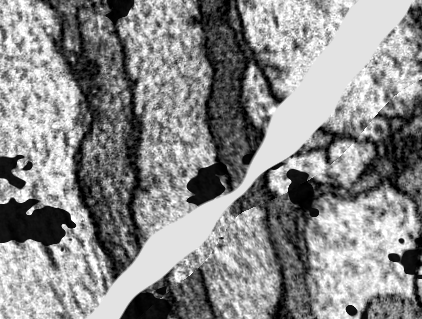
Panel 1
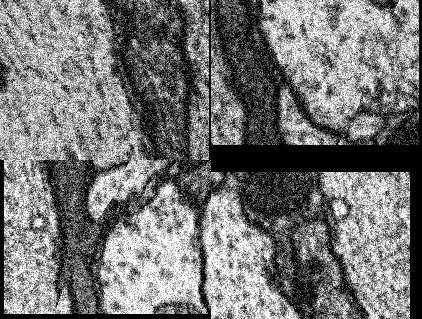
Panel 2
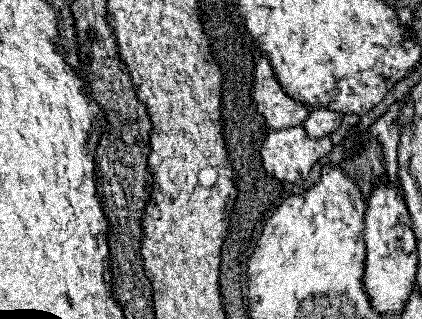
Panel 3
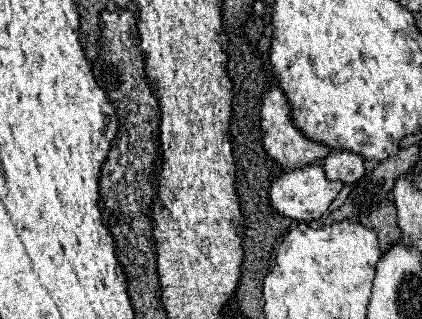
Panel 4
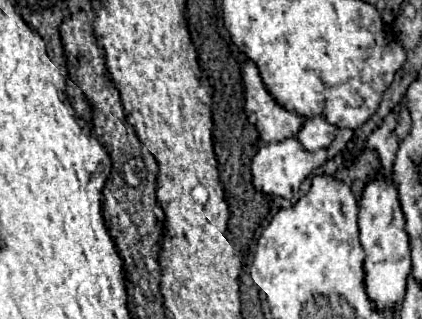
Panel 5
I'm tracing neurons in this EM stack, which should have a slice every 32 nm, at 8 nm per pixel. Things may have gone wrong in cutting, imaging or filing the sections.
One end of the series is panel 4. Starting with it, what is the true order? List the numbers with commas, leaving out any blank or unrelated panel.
4, 1, 2, 3, 5

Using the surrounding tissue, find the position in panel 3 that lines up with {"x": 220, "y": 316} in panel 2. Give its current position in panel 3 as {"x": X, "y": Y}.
{"x": 0, "y": 72}

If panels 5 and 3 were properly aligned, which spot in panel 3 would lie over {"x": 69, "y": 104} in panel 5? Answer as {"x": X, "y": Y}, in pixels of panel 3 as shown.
{"x": 65, "y": 63}

